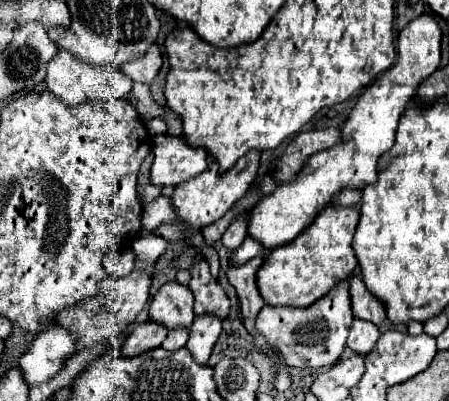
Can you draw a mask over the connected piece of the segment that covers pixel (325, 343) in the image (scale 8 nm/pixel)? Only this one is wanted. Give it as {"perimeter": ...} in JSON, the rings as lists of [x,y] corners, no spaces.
{"perimeter":[[[351,277],[337,283],[325,297],[321,297],[315,305],[309,305],[307,309],[265,305],[255,319],[255,329],[265,337],[265,341],[271,347],[279,351],[281,359],[291,367],[317,369],[317,367],[331,365],[343,353],[345,339],[353,321],[349,285],[351,285]]]}

